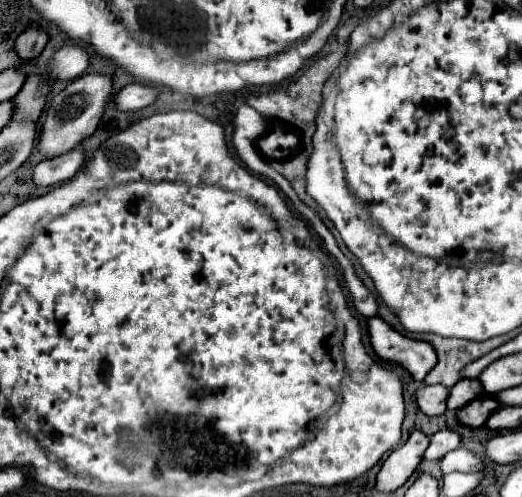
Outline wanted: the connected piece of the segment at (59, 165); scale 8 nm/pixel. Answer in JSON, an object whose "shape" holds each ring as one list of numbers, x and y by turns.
{"shape":[[74,149,62,157,46,159,32,169,32,183,36,187,50,187,72,179,84,163,84,153]]}

